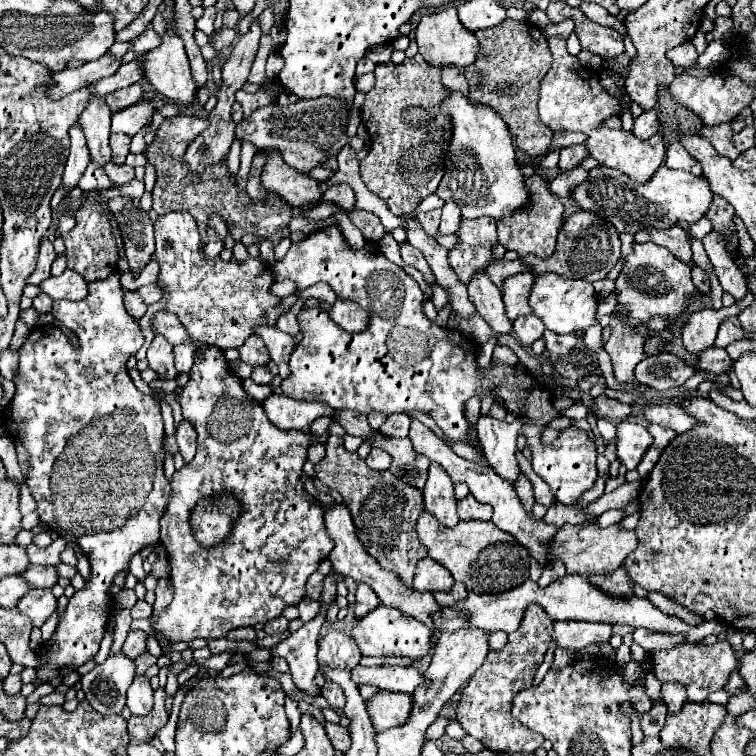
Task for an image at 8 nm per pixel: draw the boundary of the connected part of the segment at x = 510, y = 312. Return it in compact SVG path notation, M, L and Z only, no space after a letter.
M521 272L515 276L509 276L503 280L503 302L505 302L505 312L509 320L517 320L519 316L531 314L531 308L527 304L527 296L531 292L535 274L531 272Z

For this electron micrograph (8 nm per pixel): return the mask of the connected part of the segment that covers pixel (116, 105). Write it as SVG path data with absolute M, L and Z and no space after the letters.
M143 82L141 84L131 84L129 88L121 88L113 94L109 94L105 98L105 102L111 108L111 112L117 112L117 110L123 110L123 108L135 104L137 100L141 100L141 96L143 96Z

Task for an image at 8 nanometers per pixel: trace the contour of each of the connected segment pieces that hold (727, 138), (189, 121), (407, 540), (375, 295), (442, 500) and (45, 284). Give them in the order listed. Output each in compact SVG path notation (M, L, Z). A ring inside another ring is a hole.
M721 124L721 126L703 126L699 130L699 134L703 134L715 148L715 152L719 156L725 156L729 160L735 160L741 152L735 148L733 144L733 132L731 132L731 124Z
M179 114L175 118L165 118L159 126L155 140L147 146L145 156L149 164L157 172L157 182L153 188L153 210L163 216L167 212L189 212L197 220L199 232L201 232L201 246L205 246L205 232L209 228L209 218L213 214L219 214L227 222L227 232L239 242L245 234L253 234L259 238L269 238L273 244L279 244L283 238L289 236L289 220L291 220L291 208L275 194L269 194L265 202L251 200L245 192L239 192L233 184L233 178L227 174L225 162L215 164L203 172L203 176L197 176L189 172L183 164L183 154L189 142L201 134L207 128L205 118L193 118L187 114Z
M338 436L329 437L325 460L315 464L315 474L325 486L341 494L343 502L349 506L357 536L369 556L381 562L381 568L387 572L395 572L401 584L411 586L417 562L427 556L427 550L415 532L417 516L423 510L421 490L397 480L389 470L371 470L365 460L359 460L357 454L345 450L343 439Z
M327 226L323 230L311 232L305 240L291 244L287 256L281 262L273 264L273 278L275 282L283 280L293 280L297 284L297 290L305 290L317 282L325 282L333 288L333 292L339 298L345 300L355 300L365 312L369 312L369 328L363 332L347 332L339 328L325 310L321 308L309 308L299 314L299 326L303 330L303 340L301 344L293 350L291 360L289 360L289 376L283 378L281 388L285 396L291 398L301 398L301 400L317 400L325 402L335 410L353 410L361 414L369 412L383 412L385 416L391 416L395 412L425 412L433 416L437 426L443 430L447 440L451 444L455 442L467 442L467 434L471 432L471 424L465 416L465 402L467 398L475 394L487 394L491 392L495 396L495 402L501 402L511 410L515 416L527 416L529 422L523 428L523 434L527 436L527 444L531 448L531 464L533 472L541 476L555 498L561 504L575 504L583 492L591 490L595 480L597 480L597 450L593 440L587 438L587 432L561 432L559 438L553 444L543 444L541 442L541 430L543 426L555 416L555 408L551 406L551 394L547 388L543 388L531 374L525 372L521 366L489 366L487 372L479 372L475 364L475 348L467 342L465 336L458 330L439 328L435 322L431 322L421 308L423 302L423 292L419 284L399 266L389 262L381 252L377 250L355 250L347 244L343 232L339 226Z
M439 464L429 466L429 478L427 478L427 484L423 488L423 498L425 498L425 508L443 526L451 528L459 522L455 484Z
M65 270L61 276L49 276L39 284L39 288L51 296L51 300L81 300L87 296L87 282L73 270Z

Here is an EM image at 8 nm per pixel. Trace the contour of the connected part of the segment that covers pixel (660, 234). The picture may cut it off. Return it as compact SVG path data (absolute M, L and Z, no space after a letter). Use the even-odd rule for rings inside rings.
M681 226L669 228L669 230L641 230L635 234L637 242L655 242L661 244L665 248L669 248L669 252L681 260L683 264L689 264L693 268L693 258L691 258L691 238L685 234L685 230Z

